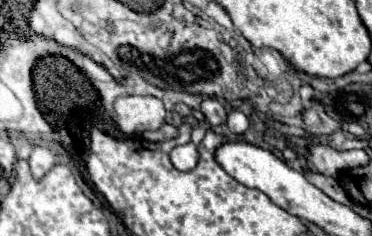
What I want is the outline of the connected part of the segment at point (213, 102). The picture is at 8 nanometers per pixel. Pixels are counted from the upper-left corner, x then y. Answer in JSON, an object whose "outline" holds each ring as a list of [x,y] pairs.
{"outline":[[[212,97],[204,99],[200,111],[204,113],[204,117],[206,117],[212,125],[222,125],[222,123],[226,121],[226,109],[224,109],[224,105],[222,105],[218,99],[212,99]]]}

